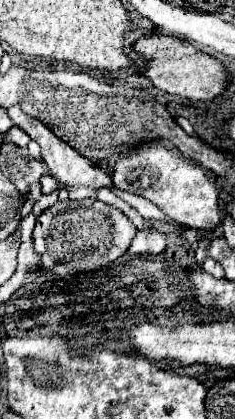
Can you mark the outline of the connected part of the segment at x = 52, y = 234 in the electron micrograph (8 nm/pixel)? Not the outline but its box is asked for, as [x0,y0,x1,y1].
[33,199,137,277]

